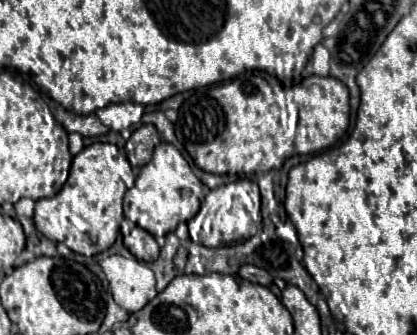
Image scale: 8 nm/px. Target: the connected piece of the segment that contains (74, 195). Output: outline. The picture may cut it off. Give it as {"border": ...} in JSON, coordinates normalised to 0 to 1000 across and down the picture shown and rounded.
{"border":[[[221,427],[173,475],[153,558],[129,588],[86,600],[82,672],[110,713],[153,725],[177,755],[206,767],[245,755],[278,719],[297,654],[293,588],[324,537],[326,522],[290,445],[264,427]]]}

